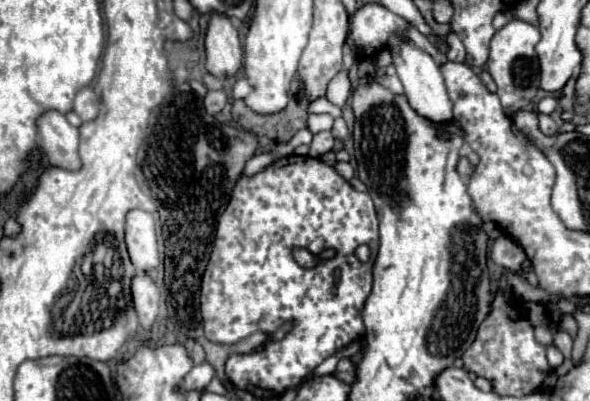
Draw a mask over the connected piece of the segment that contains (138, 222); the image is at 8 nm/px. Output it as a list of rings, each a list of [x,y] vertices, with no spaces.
[[[131,210],[131,214],[127,214],[125,242],[131,262],[139,272],[149,272],[159,266],[153,214],[143,210]]]

